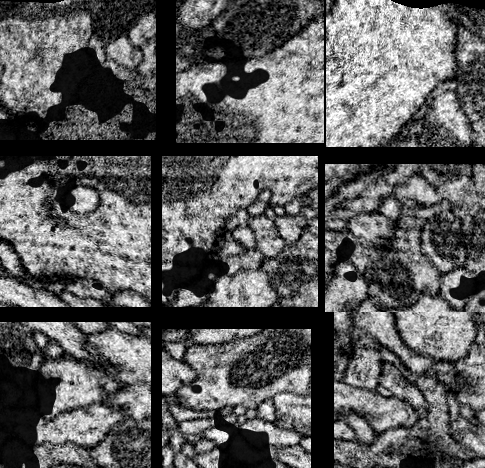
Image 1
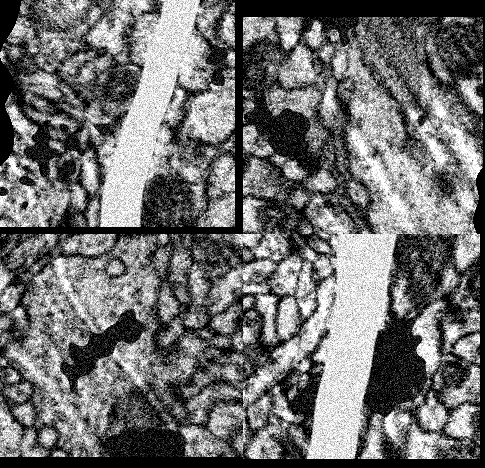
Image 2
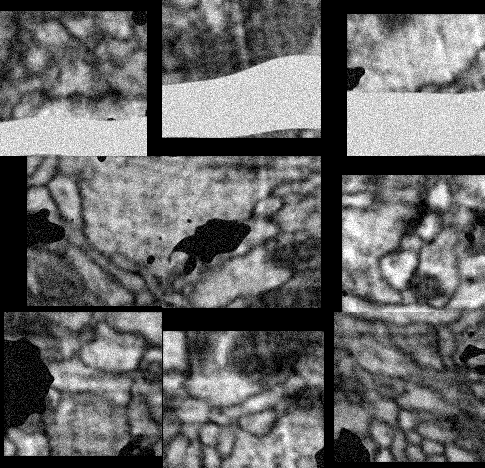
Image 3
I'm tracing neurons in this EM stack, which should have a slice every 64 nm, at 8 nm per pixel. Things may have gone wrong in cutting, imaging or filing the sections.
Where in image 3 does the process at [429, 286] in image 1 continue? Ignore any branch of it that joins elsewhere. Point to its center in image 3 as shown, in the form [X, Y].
[433, 285]

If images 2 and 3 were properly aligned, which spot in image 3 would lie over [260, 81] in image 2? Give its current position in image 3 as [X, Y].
[314, 243]

